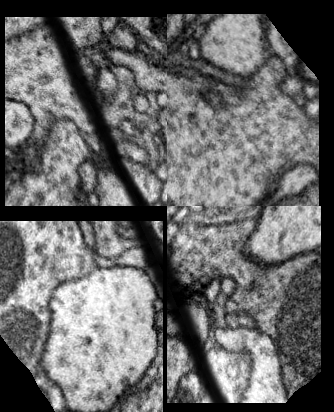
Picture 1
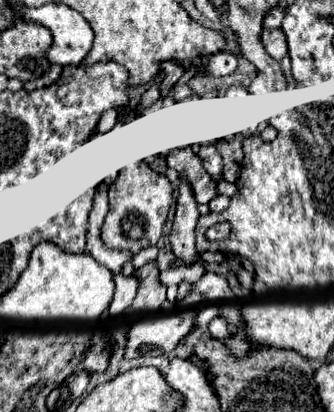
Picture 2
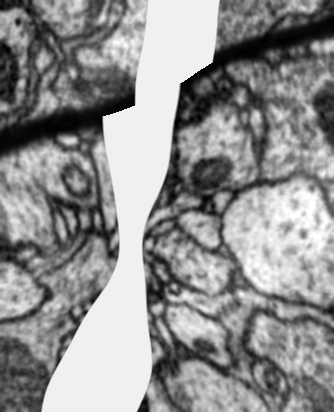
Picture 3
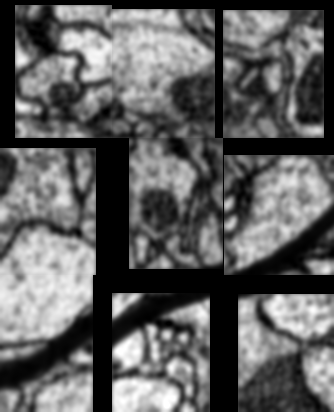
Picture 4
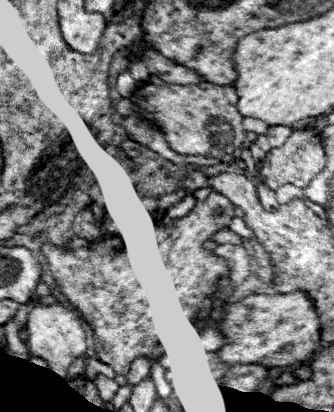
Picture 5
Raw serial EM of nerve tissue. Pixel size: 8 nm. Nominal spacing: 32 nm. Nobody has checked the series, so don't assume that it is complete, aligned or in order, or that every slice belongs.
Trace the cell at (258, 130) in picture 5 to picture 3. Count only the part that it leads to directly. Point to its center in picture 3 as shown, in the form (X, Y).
(223, 198)

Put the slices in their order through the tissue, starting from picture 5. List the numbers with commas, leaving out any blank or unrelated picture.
5, 4, 3, 1, 2

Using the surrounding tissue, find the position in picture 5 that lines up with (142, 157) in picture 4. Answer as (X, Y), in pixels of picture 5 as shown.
(174, 98)

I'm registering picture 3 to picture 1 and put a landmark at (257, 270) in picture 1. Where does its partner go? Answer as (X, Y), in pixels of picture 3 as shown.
(46, 315)

